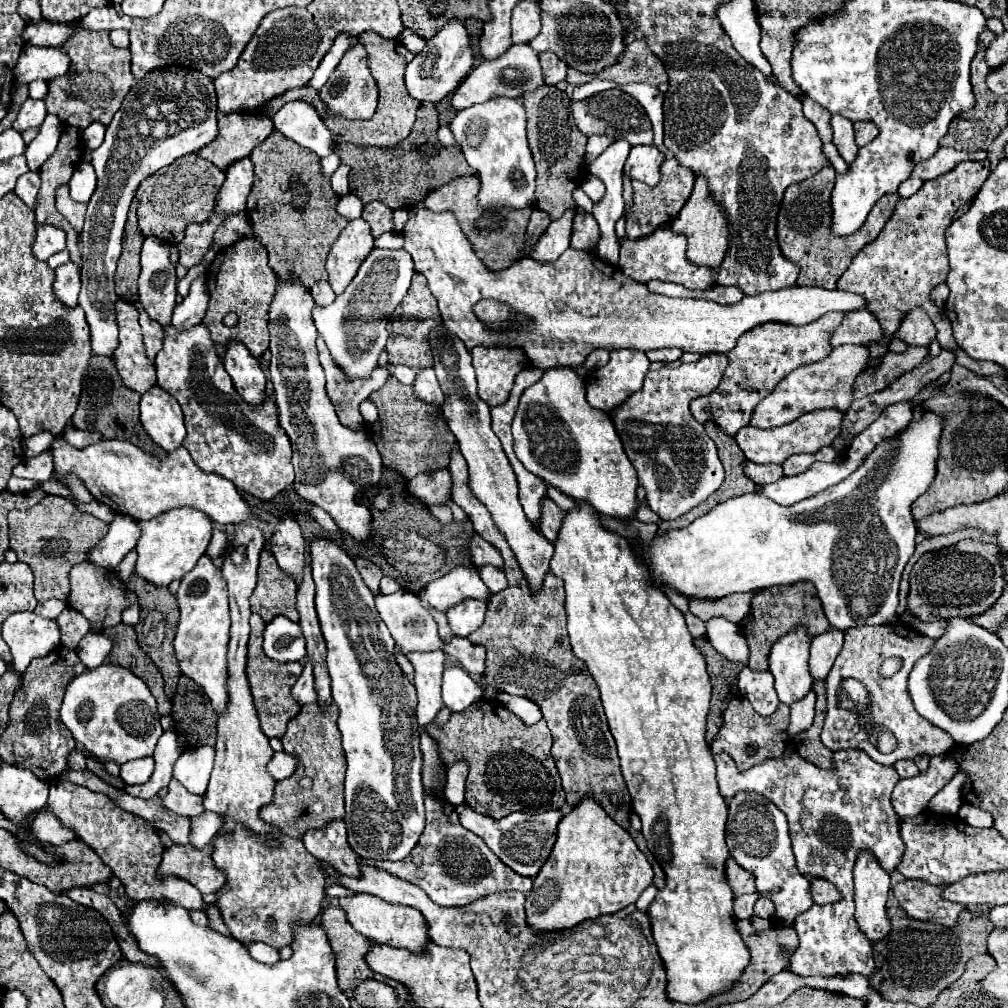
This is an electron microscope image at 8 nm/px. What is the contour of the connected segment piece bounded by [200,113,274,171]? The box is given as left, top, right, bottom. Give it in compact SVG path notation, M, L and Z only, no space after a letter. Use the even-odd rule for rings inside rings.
M230 113L218 119L220 133L212 147L204 147L200 155L212 161L218 169L226 171L234 161L250 157L252 149L258 147L272 131L274 123L266 115L244 115Z

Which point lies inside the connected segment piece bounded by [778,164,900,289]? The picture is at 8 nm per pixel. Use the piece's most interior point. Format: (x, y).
(804, 221)

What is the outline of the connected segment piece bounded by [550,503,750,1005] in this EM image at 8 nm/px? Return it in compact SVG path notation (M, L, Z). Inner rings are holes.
M578 503L578 509L566 513L562 529L558 533L558 539L554 543L554 557L550 561L550 571L558 577L562 577L564 585L566 585L566 615L568 615L568 637L570 637L570 645L572 651L576 653L578 659L582 659L596 685L600 687L602 693L602 705L610 723L610 731L616 739L616 747L618 747L618 757L620 757L620 767L622 767L622 775L624 781L628 785L630 797L632 797L632 807L634 811L640 815L642 819L642 833L644 839L648 841L648 849L652 851L652 855L658 859L658 863L662 865L664 873L666 873L666 887L658 891L658 895L654 897L654 901L648 907L648 917L652 923L652 935L654 941L658 945L658 953L662 957L664 969L666 969L666 977L668 977L668 991L666 997L670 1001L678 1001L678 1003L704 1003L706 999L720 995L720 991L730 991L740 975L744 973L744 969L750 963L750 951L744 945L738 929L736 929L736 917L734 917L734 893L732 887L726 881L726 859L730 857L730 851L726 847L726 803L724 797L718 791L718 783L716 783L716 763L712 759L710 753L710 745L706 743L706 715L708 715L708 707L710 707L710 677L706 671L706 661L702 657L702 653L694 647L692 643L692 635L686 629L686 621L684 615L672 607L670 599L662 593L656 591L656 587L648 587L648 573L644 571L644 565L638 561L638 557L634 555L628 539L616 535L616 533L608 533L606 529L602 529L600 521L598 521L598 513L594 513L586 503Z

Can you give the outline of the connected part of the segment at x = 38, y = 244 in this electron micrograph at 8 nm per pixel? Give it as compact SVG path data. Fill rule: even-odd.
M42 225L42 227L36 227L36 233L38 235L32 245L36 259L46 261L50 255L66 249L66 233L62 229L56 229L52 225Z

